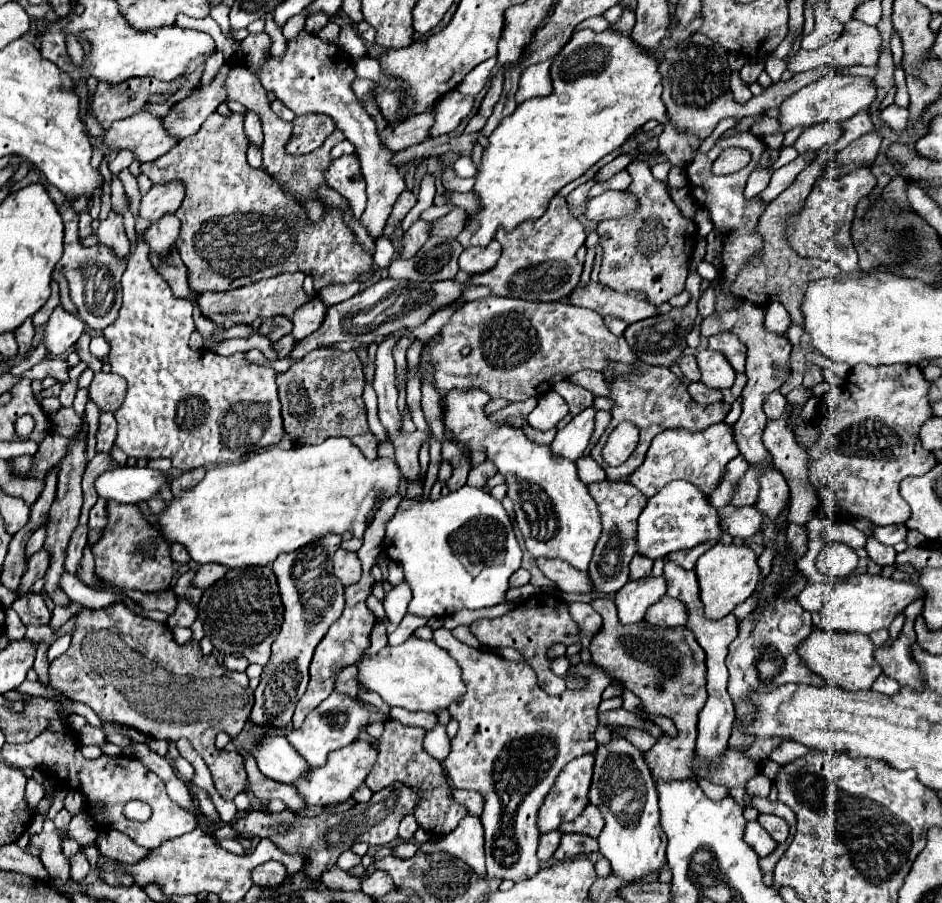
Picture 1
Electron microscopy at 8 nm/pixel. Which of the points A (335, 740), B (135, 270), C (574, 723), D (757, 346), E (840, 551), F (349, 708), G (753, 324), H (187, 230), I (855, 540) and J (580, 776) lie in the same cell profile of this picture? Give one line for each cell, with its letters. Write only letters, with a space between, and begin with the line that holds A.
A F
B
C
D G
E
H
I
J

